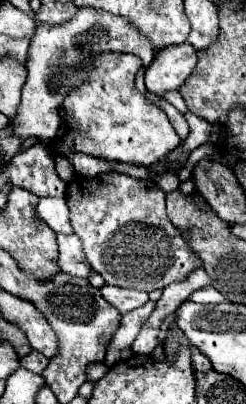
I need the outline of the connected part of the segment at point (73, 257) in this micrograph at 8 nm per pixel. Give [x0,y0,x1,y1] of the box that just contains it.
[57,236,91,278]

